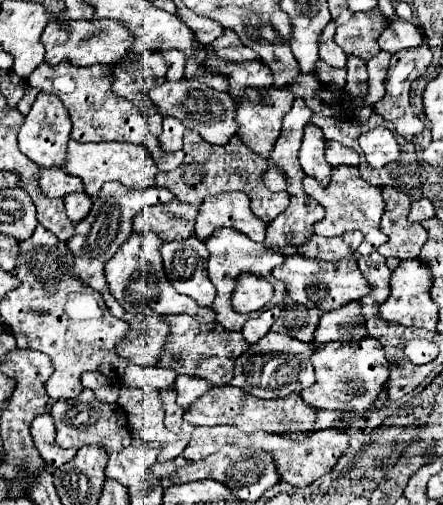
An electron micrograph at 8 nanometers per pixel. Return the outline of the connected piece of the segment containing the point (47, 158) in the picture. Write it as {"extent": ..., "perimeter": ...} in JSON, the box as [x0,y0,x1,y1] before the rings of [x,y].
{"extent":[19,93,71,167],"perimeter":[[[39,93],[29,115],[25,117],[21,131],[19,131],[19,149],[37,165],[43,167],[59,167],[61,161],[65,159],[65,149],[71,133],[71,121],[69,115],[65,113],[63,103],[55,95]]]}

